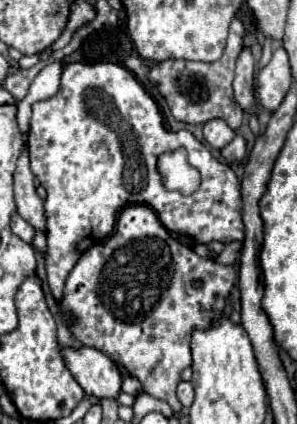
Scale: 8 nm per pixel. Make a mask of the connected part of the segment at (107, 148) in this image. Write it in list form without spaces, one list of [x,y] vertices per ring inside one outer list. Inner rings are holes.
[[[71,62],[65,64],[59,92],[53,98],[33,104],[31,128],[29,128],[29,158],[31,172],[37,176],[41,186],[47,190],[45,214],[47,214],[47,288],[55,300],[63,294],[63,284],[73,270],[79,256],[101,238],[111,234],[119,208],[125,204],[147,204],[151,206],[161,224],[167,230],[193,236],[195,242],[233,242],[243,240],[243,220],[241,220],[241,184],[235,172],[213,158],[213,154],[187,130],[169,132],[163,124],[159,106],[149,96],[149,92],[139,84],[139,80],[125,66],[115,62]],[[183,146],[189,154],[189,164],[201,172],[201,186],[191,196],[181,196],[179,192],[167,192],[161,176],[155,170],[155,160],[161,152],[175,150]]]

